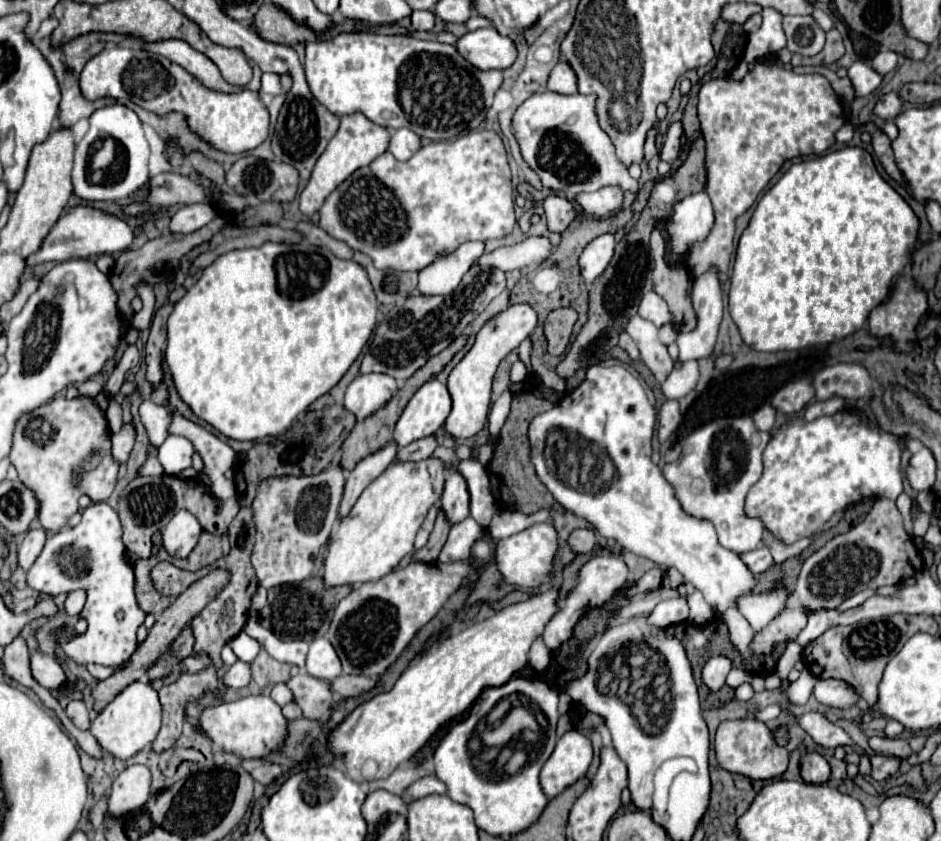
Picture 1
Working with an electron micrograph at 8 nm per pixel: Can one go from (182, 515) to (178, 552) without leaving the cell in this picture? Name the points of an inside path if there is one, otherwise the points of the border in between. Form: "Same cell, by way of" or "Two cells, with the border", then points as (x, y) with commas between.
Same cell, by way of (184, 550)

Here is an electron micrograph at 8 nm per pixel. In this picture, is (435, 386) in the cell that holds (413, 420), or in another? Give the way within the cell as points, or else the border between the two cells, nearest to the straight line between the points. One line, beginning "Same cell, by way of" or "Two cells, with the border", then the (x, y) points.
Same cell, by way of (426, 401)

